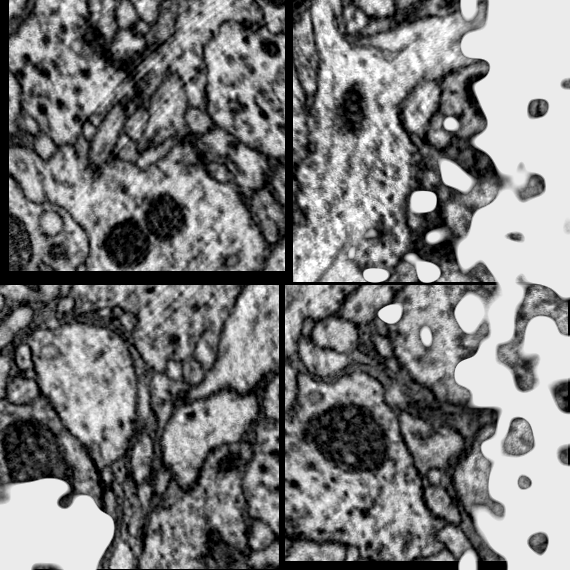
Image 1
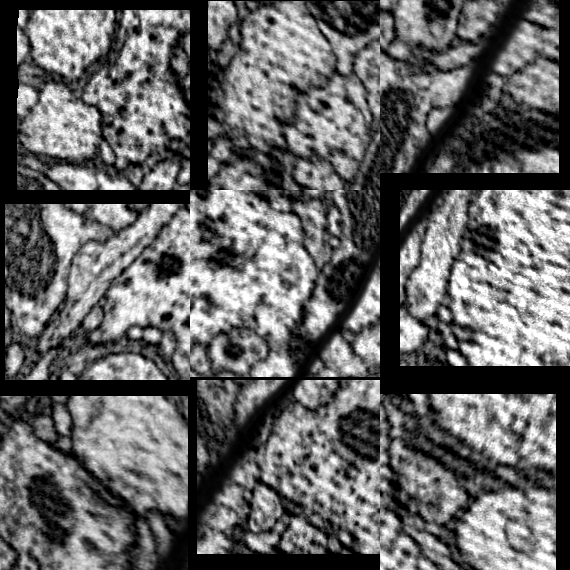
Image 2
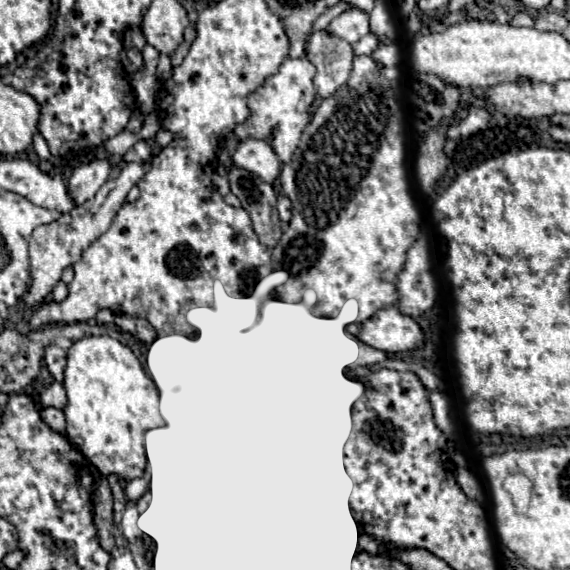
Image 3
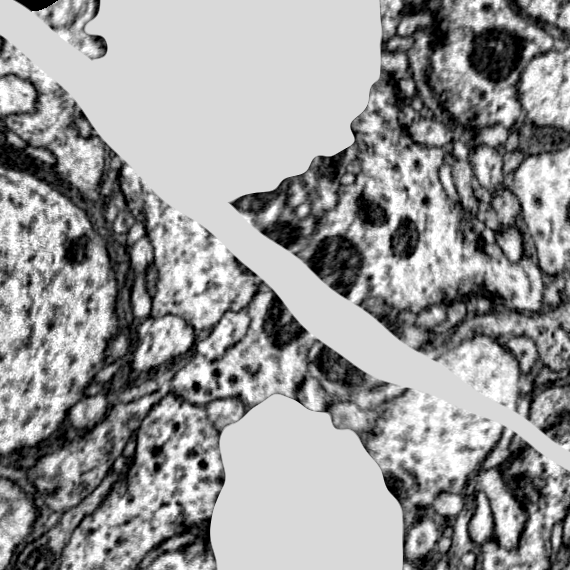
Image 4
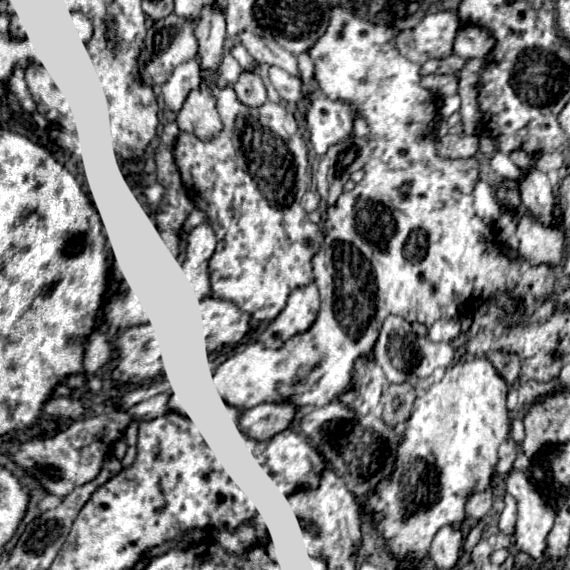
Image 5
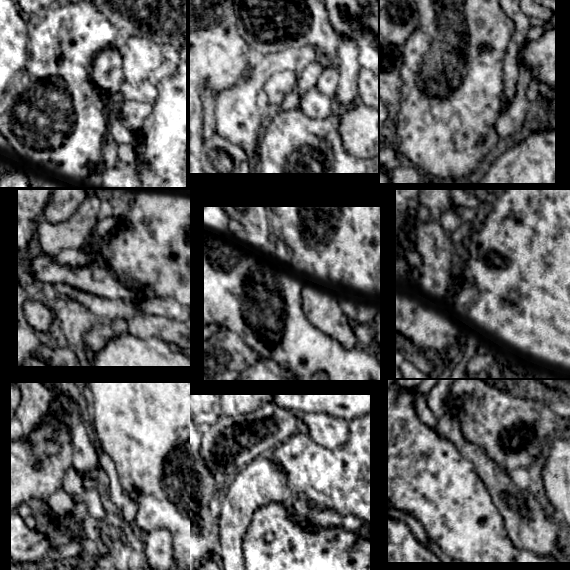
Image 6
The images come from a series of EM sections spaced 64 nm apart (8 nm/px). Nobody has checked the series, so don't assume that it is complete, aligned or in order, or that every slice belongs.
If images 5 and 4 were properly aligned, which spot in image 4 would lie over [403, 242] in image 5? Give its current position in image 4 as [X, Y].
[396, 235]

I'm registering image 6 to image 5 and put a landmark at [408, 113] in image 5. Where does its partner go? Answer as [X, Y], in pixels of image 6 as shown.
[164, 135]

